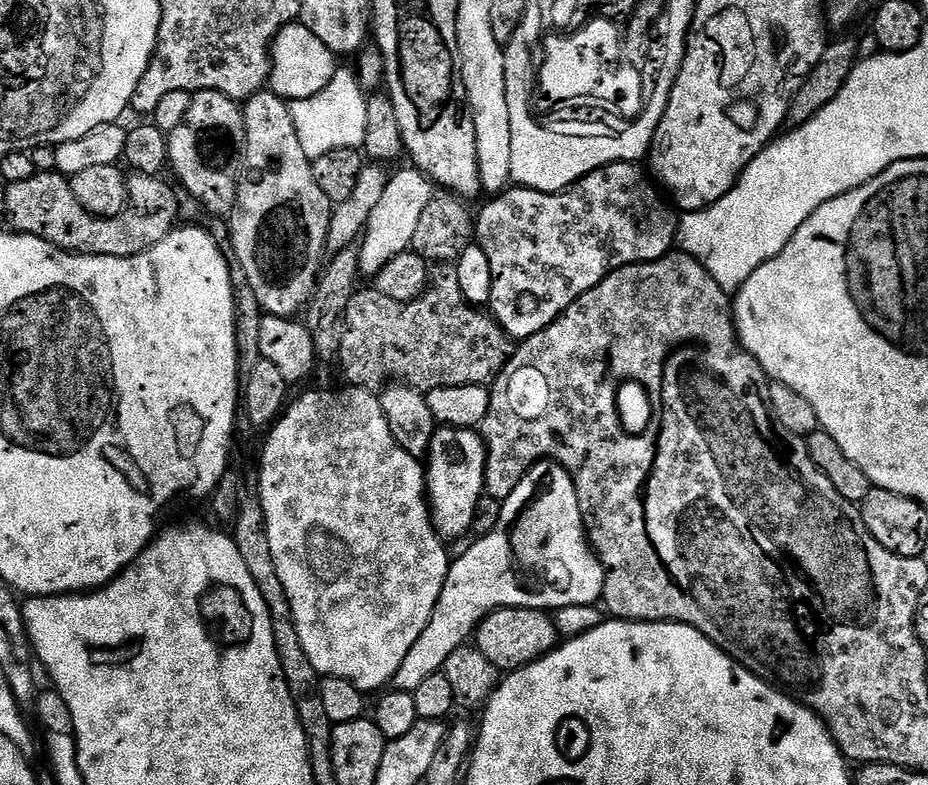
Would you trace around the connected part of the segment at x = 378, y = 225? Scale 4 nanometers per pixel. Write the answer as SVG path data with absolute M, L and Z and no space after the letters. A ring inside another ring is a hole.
M412 166L407 167L389 179L382 199L378 201L374 214L370 214L370 222L362 233L362 239L358 244L361 277L375 278L382 270L382 266L386 266L386 262L411 249L418 218L430 203L434 185L423 172L416 171Z

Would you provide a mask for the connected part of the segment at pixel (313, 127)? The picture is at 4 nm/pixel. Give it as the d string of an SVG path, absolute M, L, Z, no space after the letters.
M340 66L321 92L289 103L294 130L298 130L298 142L302 142L302 150L306 150L309 160L315 161L322 155L343 148L363 149L368 99L365 89L360 87L360 81L356 79L355 71L351 67Z

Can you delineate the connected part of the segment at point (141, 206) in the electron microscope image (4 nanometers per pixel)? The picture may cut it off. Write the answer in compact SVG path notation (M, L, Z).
M37 172L35 176L26 178L26 182L14 182L7 185L3 189L4 192L4 208L8 211L8 220L13 229L18 232L25 232L30 236L37 236L46 242L50 242L54 246L58 246L63 252L71 252L77 256L113 256L114 258L126 258L127 256L137 256L139 252L145 252L148 248L152 248L158 242L162 242L162 238L166 238L177 227L176 221L176 192L170 185L160 176L142 176L132 174L128 176L128 207L122 210L122 214L118 214L109 220L102 220L98 216L91 216L89 212L84 211L83 206L78 202L78 198L74 198L72 186L69 177L61 176L59 172Z

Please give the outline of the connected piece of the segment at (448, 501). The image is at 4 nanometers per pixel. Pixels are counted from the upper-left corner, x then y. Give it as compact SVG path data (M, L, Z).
M437 427L426 457L426 495L432 525L441 540L451 542L464 536L476 520L480 496L485 495L484 471L488 448L479 431L471 428Z

